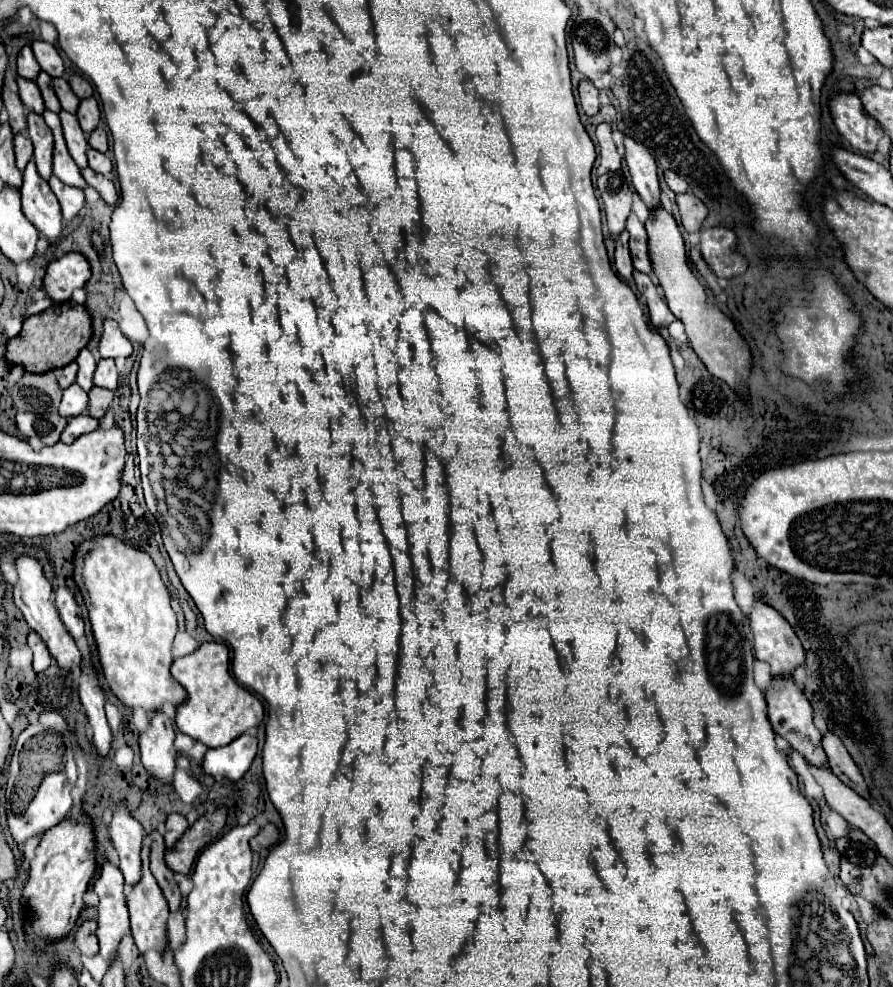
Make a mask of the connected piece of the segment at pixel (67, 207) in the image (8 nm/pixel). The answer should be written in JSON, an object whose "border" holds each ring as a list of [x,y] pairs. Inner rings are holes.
{"border":[[[55,176],[49,180],[49,186],[51,186],[53,194],[57,196],[57,200],[61,204],[61,212],[63,212],[65,222],[71,222],[79,214],[79,210],[83,208],[83,204],[85,204],[83,192],[75,190],[71,186],[63,186],[59,182],[59,178],[55,178]]]}

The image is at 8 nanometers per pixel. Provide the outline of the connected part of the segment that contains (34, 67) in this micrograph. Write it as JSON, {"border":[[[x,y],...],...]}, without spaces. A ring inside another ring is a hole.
{"border":[[[25,46],[17,58],[17,72],[21,78],[27,78],[27,80],[37,80],[41,68],[33,56],[33,50],[29,46]]]}

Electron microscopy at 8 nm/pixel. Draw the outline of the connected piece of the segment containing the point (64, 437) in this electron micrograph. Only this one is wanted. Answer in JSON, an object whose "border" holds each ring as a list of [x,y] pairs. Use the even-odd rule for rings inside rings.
{"border":[[[87,414],[73,416],[73,418],[69,418],[69,424],[67,424],[65,432],[61,434],[61,442],[63,442],[63,444],[71,444],[71,442],[75,442],[79,436],[97,430],[97,426],[99,426],[99,420],[87,416]]]}

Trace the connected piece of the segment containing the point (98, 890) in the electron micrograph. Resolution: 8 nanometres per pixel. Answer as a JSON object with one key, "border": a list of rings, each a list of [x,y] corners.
{"border":[[[107,862],[93,890],[99,896],[99,906],[97,906],[99,954],[109,962],[115,956],[121,938],[130,929],[129,913],[123,894],[123,876],[119,868]]]}

